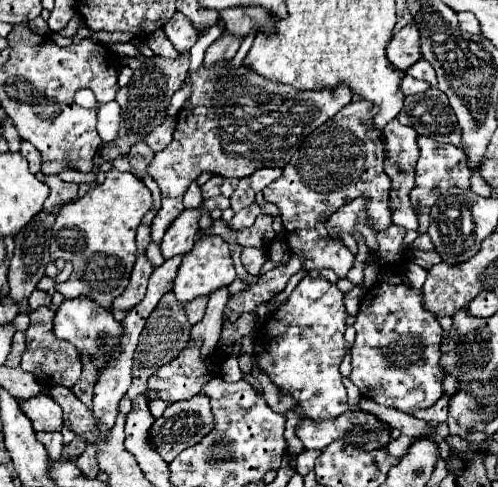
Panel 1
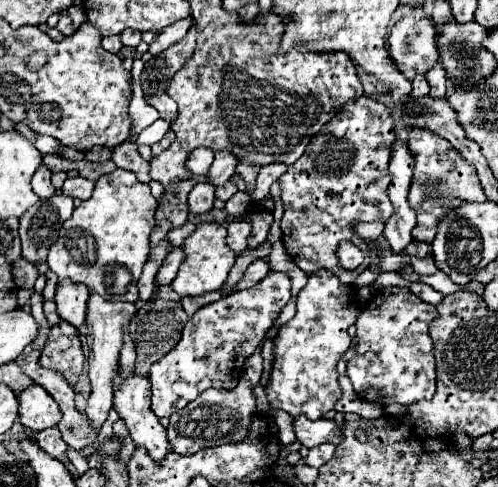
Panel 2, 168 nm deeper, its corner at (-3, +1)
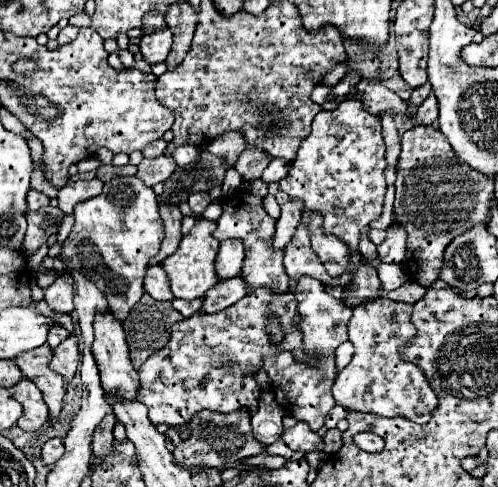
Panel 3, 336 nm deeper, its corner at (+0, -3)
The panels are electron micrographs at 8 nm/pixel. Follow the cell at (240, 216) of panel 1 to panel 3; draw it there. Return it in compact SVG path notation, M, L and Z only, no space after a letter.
M224 240L216 256L216 274L218 278L232 278L240 274L244 262L244 244L242 240Z

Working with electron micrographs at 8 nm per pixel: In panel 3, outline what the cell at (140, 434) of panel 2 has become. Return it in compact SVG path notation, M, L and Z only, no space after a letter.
M108 312L108 316L96 316L94 336L96 338L92 344L92 354L96 356L96 362L100 368L104 392L114 400L134 400L140 390L140 384L138 384L140 380L138 380L138 372L132 368L132 362L130 362L130 350L126 344L122 324L112 316L112 312Z

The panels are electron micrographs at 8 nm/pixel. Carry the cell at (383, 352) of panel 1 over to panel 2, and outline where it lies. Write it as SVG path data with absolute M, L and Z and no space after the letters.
M387 286L367 302L355 322L357 350L347 362L347 376L359 398L387 404L413 404L435 394L435 358L429 324L435 306L419 300L409 288Z

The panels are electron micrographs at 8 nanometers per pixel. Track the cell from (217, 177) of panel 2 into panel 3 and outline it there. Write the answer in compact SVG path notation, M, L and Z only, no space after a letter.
M228 132L228 136L220 136L220 140L212 140L212 144L206 146L206 150L208 150L210 154L214 154L214 156L218 156L218 158L224 160L226 170L234 168L240 152L242 152L244 148L246 148L244 140L240 140L240 136L236 136L234 132L232 132L232 134Z

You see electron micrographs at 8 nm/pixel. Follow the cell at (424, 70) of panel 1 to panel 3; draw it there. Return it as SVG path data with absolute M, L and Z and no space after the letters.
M430 94L430 96L418 106L418 110L416 110L416 114L412 116L412 120L414 120L414 124L424 124L424 126L428 126L428 124L434 124L434 122L436 122L436 116L438 116L438 100L436 100L434 94Z

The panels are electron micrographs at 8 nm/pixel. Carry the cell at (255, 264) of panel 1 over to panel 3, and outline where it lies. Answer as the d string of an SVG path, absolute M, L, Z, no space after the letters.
M236 276L230 280L220 280L212 290L206 292L202 312L208 312L208 314L220 312L220 310L232 306L234 302L238 302L244 294L248 294L248 284L242 276Z

